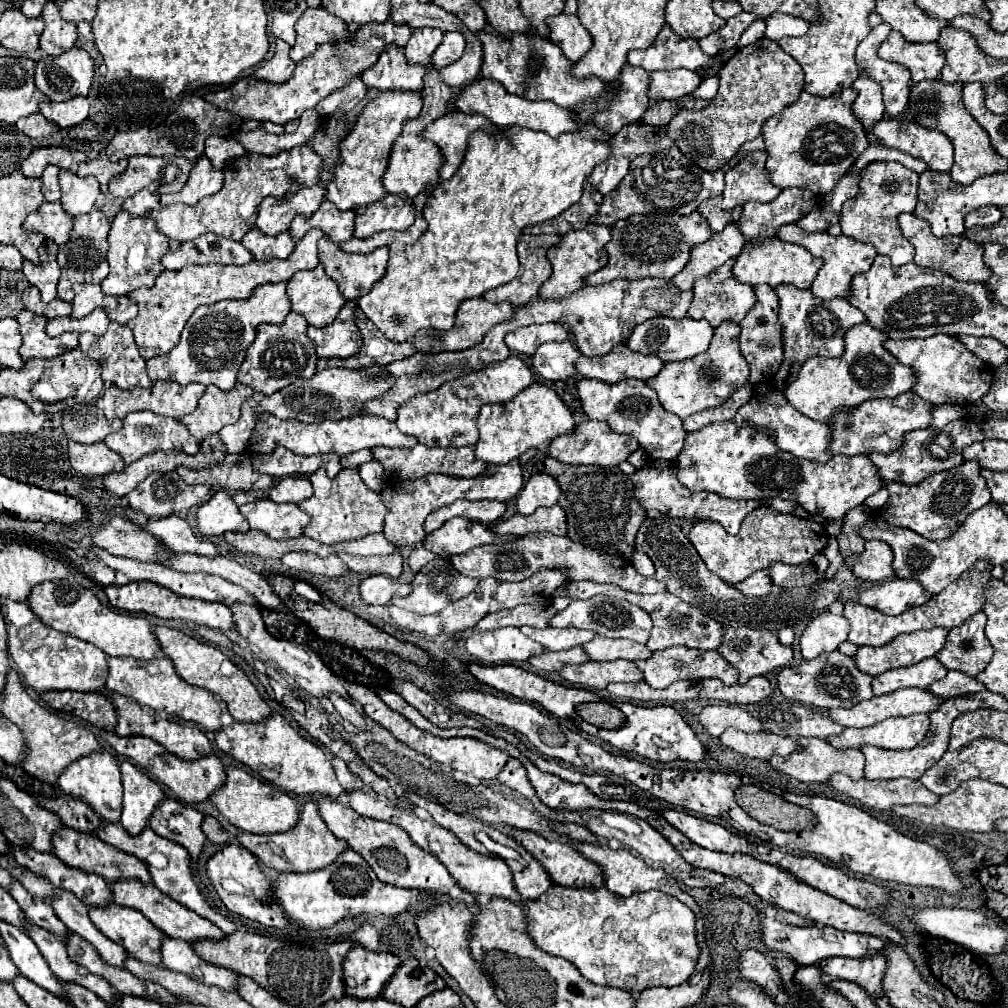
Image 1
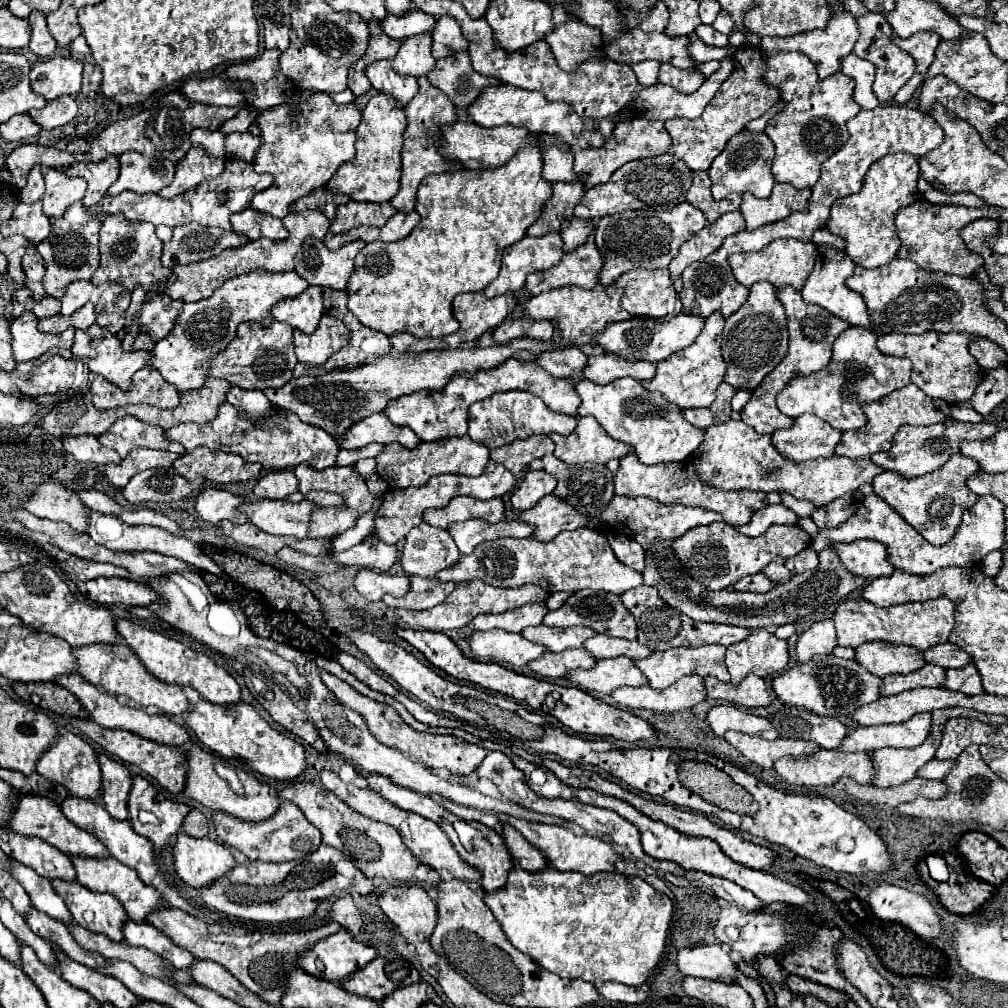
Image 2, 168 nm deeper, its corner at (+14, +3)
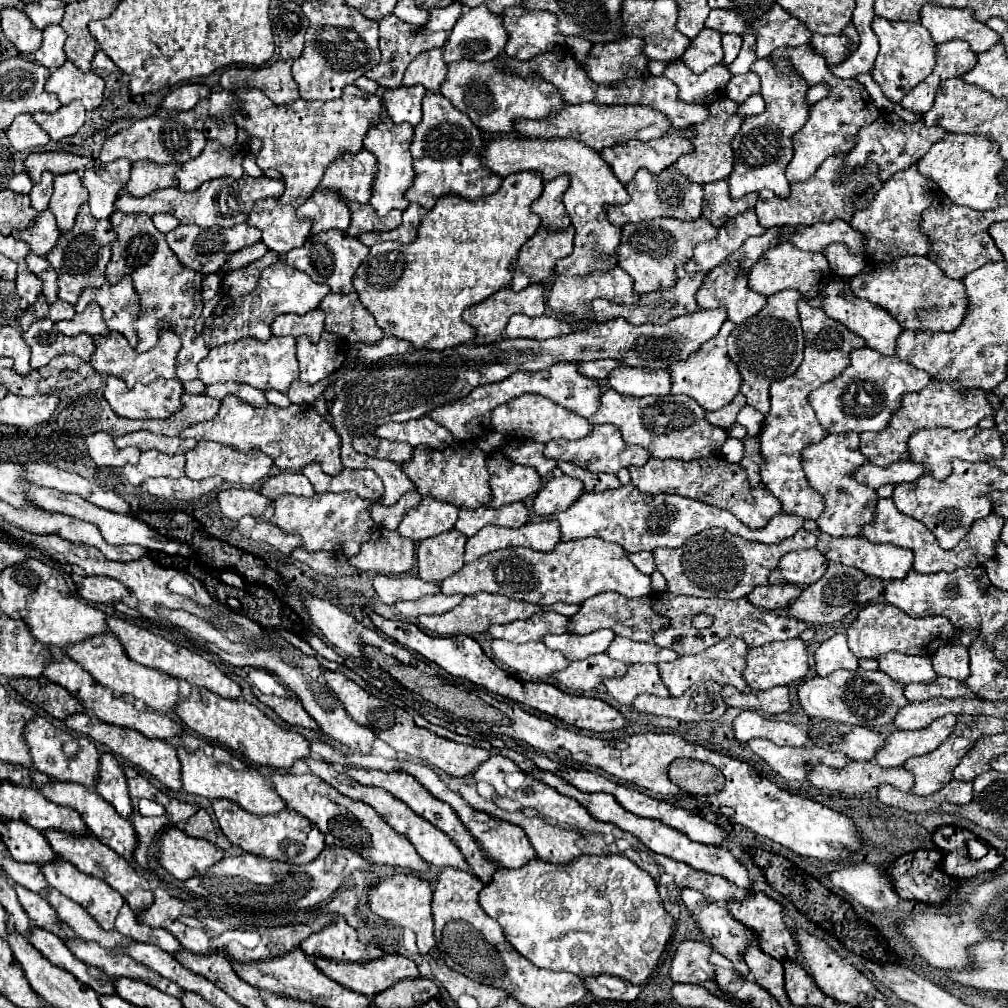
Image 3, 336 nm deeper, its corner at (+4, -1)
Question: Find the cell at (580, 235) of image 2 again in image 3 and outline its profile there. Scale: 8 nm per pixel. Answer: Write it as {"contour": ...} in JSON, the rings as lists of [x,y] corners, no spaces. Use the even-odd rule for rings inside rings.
{"contour":[[[497,139],[489,141],[483,153],[483,163],[497,175],[507,177],[515,171],[539,171],[543,181],[551,181],[557,175],[567,175],[570,186],[562,201],[575,227],[575,247],[569,257],[563,257],[555,265],[557,275],[565,277],[585,277],[595,271],[611,271],[617,267],[617,247],[621,237],[621,227],[611,225],[607,219],[607,205],[627,203],[631,197],[625,185],[611,173],[611,167],[579,141],[571,139]]]}

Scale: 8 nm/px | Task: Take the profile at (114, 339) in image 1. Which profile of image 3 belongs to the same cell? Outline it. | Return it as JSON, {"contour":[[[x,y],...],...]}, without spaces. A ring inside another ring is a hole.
{"contour":[[[111,331],[109,335],[93,337],[93,341],[97,345],[97,351],[91,357],[93,369],[99,373],[107,373],[107,375],[125,379],[125,383],[129,387],[133,387],[137,383],[149,385],[151,381],[157,381],[157,379],[175,377],[175,359],[179,353],[179,335],[177,333],[163,333],[163,337],[159,337],[159,345],[155,345],[155,349],[149,349],[147,353],[135,353],[135,349],[127,343],[127,339],[115,331]]]}

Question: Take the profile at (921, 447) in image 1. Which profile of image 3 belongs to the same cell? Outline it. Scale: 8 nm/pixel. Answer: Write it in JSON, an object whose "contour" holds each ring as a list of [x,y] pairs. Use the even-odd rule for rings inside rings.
{"contour":[[[935,427],[935,429],[919,429],[909,439],[909,453],[911,461],[925,463],[933,477],[945,479],[951,475],[951,459],[959,457],[965,461],[989,461],[999,459],[1003,455],[1003,441],[997,429],[979,429],[969,427],[965,431],[953,431],[947,427]]]}

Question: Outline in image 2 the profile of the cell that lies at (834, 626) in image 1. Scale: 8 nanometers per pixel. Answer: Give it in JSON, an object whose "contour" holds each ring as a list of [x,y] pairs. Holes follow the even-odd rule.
{"contour":[[[817,621],[803,635],[799,635],[795,653],[799,663],[807,663],[813,655],[829,655],[837,645],[833,621]]]}

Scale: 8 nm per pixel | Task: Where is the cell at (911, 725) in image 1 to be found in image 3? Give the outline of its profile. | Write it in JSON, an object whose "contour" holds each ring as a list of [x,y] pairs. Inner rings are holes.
{"contour":[[[945,715],[921,731],[895,731],[887,737],[885,747],[875,755],[875,763],[885,767],[903,767],[907,759],[937,749],[951,735],[955,725],[957,717]]]}

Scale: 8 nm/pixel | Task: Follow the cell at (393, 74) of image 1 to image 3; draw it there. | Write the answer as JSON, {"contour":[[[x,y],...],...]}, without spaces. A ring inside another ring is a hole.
{"contour":[[[423,85],[399,87],[399,89],[387,89],[383,93],[383,103],[393,123],[409,123],[415,127],[421,121],[423,97],[425,97]]]}

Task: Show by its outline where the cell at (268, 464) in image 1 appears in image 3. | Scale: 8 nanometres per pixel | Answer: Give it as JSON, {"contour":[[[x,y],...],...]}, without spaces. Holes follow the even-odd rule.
{"contour":[[[225,395],[221,399],[219,413],[213,419],[183,429],[179,437],[219,441],[237,449],[259,449],[273,457],[277,469],[281,471],[301,471],[311,461],[317,461],[327,475],[337,475],[343,469],[339,455],[340,436],[333,431],[327,419],[315,411],[313,405],[289,405],[285,409],[275,405],[253,407],[235,395]]]}

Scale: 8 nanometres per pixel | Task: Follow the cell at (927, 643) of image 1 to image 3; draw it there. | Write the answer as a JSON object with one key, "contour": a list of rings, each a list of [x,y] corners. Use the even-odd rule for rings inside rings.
{"contour":[[[885,653],[877,659],[879,669],[893,677],[895,681],[901,681],[905,685],[909,683],[931,683],[937,679],[931,659],[925,655],[903,655],[903,653]]]}

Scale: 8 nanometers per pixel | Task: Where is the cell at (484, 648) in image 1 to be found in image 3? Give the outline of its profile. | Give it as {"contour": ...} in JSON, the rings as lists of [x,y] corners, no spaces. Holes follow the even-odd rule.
{"contour":[[[493,641],[491,643],[495,657],[511,667],[513,671],[527,673],[529,679],[543,679],[561,671],[569,665],[569,661],[559,653],[551,651],[543,645],[543,641],[529,641],[523,645],[509,641]]]}

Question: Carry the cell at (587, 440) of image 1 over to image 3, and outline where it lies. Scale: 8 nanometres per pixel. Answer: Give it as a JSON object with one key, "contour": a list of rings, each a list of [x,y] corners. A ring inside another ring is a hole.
{"contour":[[[595,425],[591,435],[587,435],[585,439],[577,439],[577,441],[567,441],[567,439],[555,439],[549,441],[543,453],[547,459],[555,459],[555,461],[567,461],[567,463],[575,463],[583,469],[589,471],[601,471],[601,473],[617,473],[623,467],[631,467],[631,465],[645,465],[651,455],[647,455],[647,449],[643,447],[635,447],[635,445],[627,445],[621,439],[621,433],[615,425]]]}

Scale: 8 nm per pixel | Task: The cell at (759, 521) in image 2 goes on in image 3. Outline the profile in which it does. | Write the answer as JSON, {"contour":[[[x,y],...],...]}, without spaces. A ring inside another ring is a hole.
{"contour":[[[631,483],[605,493],[585,493],[567,511],[557,513],[555,519],[561,525],[561,541],[599,537],[605,541],[619,543],[627,553],[653,551],[657,547],[669,547],[669,549],[681,547],[685,539],[689,539],[691,535],[707,527],[721,527],[733,535],[759,541],[759,543],[779,543],[787,537],[793,537],[793,533],[801,529],[805,521],[803,517],[795,517],[795,515],[777,515],[763,529],[753,531],[741,521],[737,521],[729,511],[723,511],[719,507],[713,507],[695,499],[687,499],[681,495],[673,495],[673,493],[647,495],[637,491]]]}

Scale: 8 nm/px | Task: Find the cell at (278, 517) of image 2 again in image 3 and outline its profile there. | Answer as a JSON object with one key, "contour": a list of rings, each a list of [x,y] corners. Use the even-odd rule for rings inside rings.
{"contour":[[[351,491],[321,493],[313,497],[295,497],[285,493],[275,499],[275,515],[271,517],[271,523],[281,527],[285,533],[301,535],[307,551],[341,551],[345,557],[353,557],[359,553],[361,545],[371,539],[375,529],[369,513],[371,505],[373,501],[367,501]]]}

